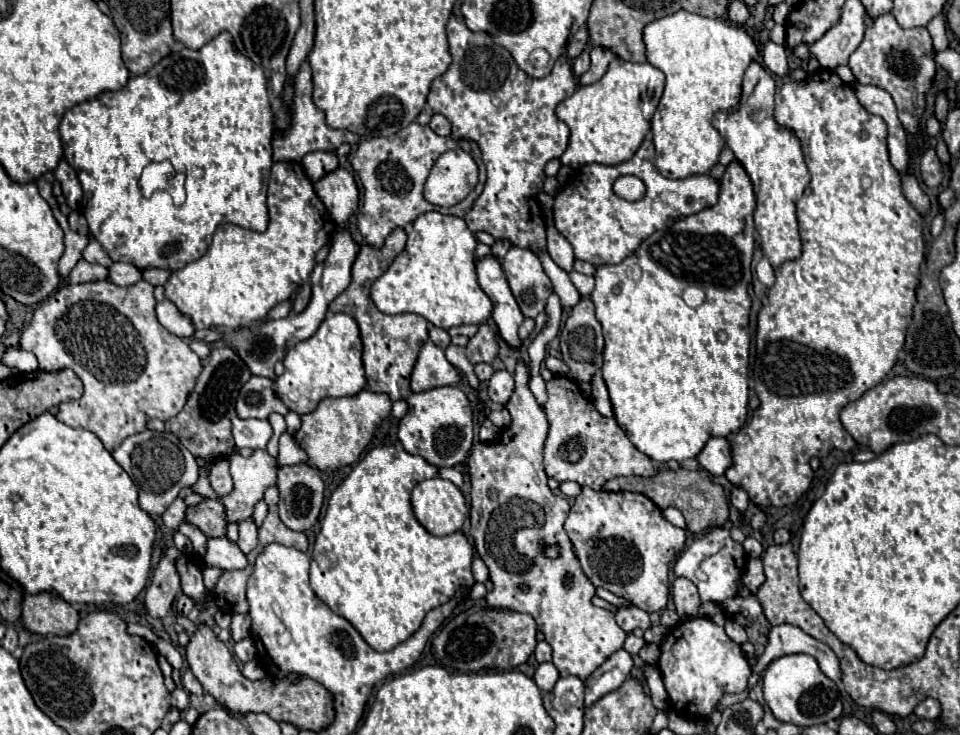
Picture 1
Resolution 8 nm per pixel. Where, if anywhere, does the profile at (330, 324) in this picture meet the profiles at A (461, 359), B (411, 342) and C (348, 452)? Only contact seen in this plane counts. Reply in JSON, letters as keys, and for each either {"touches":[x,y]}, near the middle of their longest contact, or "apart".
{"A":"apart","B":{"touches":[360,338]},"C":{"touches":[332,397]}}

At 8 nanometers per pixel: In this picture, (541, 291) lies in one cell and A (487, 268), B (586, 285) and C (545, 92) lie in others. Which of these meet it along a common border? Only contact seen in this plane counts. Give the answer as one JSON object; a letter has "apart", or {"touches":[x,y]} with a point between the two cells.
{"A":{"touches":[511,290]},"B":"apart","C":{"touches":[539,261]}}

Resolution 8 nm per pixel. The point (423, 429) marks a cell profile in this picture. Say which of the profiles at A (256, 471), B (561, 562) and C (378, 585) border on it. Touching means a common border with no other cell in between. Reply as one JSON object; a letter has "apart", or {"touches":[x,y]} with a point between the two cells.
{"A":"apart","B":{"touches":[469,454]},"C":{"touches":[420,456]}}

